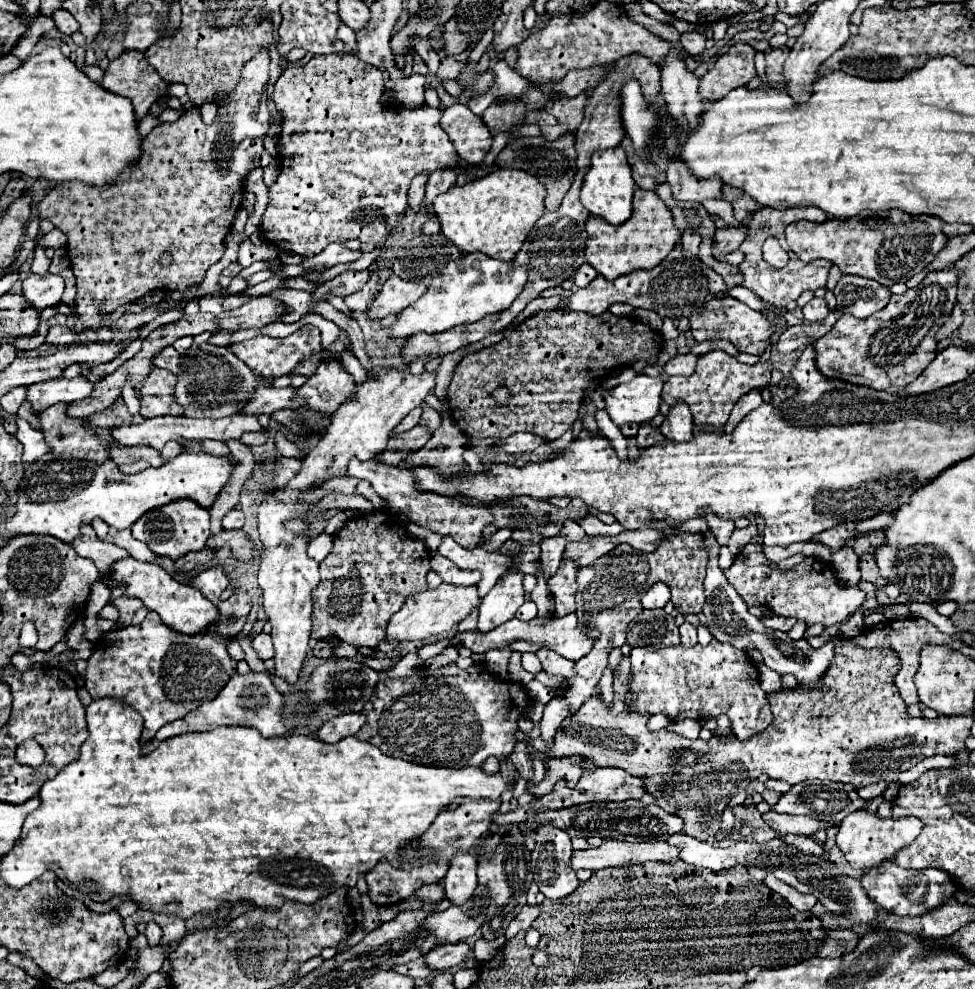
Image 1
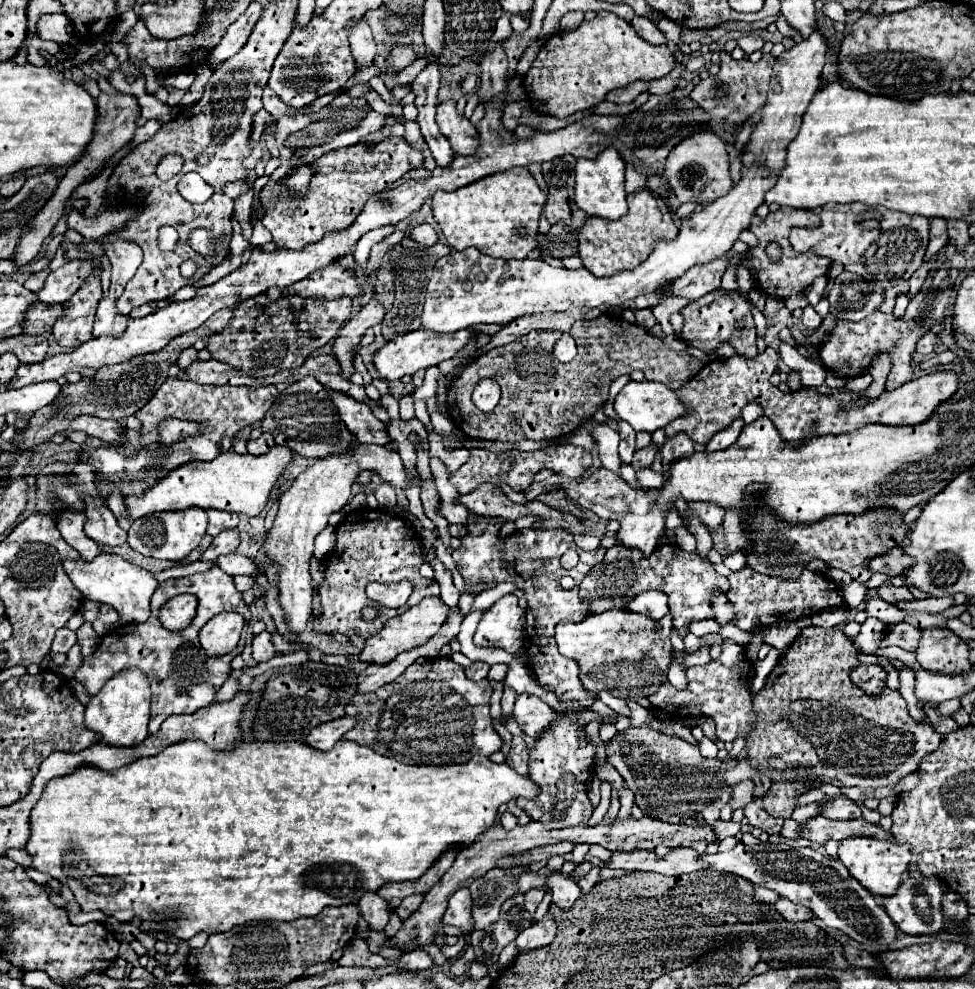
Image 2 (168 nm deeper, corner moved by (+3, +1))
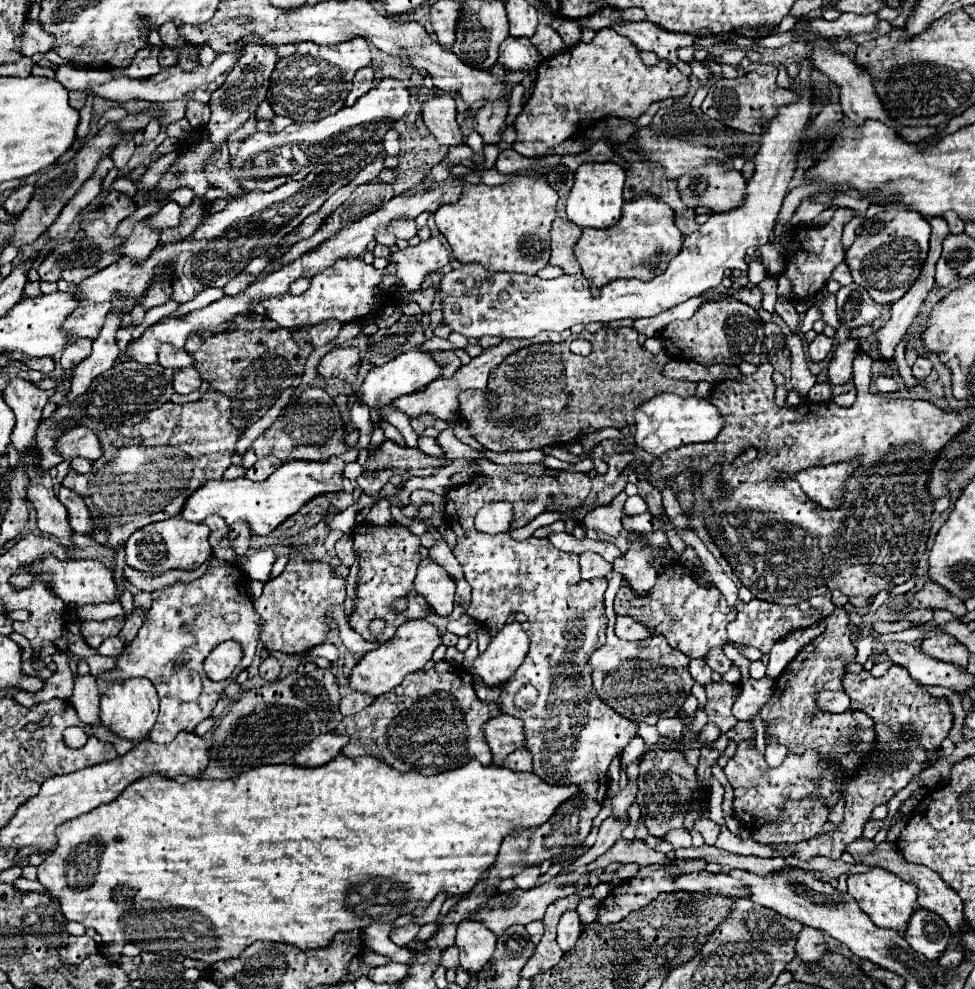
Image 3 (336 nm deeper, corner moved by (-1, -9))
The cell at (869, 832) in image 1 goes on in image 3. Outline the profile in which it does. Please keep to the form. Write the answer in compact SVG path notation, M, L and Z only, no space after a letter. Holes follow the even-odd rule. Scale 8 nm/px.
M869 867L867 873L849 875L847 887L849 887L849 893L857 899L859 907L871 917L875 925L897 929L899 933L903 933L903 929L907 927L907 917L911 917L911 913L917 907L917 887L883 867Z

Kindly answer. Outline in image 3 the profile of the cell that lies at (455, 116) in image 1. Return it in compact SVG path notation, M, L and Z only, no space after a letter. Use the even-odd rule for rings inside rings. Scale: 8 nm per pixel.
M441 95L427 101L421 113L423 113L425 125L441 145L451 147L451 145L463 143L463 133L455 121L457 113L455 113L455 101L451 95Z

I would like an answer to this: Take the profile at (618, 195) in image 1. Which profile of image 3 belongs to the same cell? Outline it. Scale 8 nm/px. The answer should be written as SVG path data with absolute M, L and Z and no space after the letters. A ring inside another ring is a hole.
M611 161L583 163L575 171L575 185L567 199L567 217L579 227L595 227L595 229L613 227L621 219L623 183L625 183L625 171L621 165Z

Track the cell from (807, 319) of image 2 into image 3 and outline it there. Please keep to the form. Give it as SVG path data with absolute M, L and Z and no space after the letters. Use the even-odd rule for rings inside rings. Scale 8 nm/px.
M819 333L809 345L807 345L807 351L809 351L809 357L813 361L823 361L827 357L827 353L831 351L831 345L833 345L833 339L825 337L823 333Z

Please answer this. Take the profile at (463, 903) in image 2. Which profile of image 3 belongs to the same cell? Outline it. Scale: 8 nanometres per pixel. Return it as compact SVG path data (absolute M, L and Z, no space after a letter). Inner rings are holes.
M467 919L457 925L457 947L461 951L461 967L469 973L477 973L495 951L497 935L493 935L481 921Z

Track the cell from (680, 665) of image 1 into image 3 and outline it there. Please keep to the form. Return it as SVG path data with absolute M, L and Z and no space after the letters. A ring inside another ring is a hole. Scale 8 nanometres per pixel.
M711 681L705 685L705 693L707 693L707 703L699 709L703 709L709 717L711 723L715 723L719 727L721 733L731 731L737 725L737 719L731 713L731 707L735 703L735 699L739 697L741 689L733 683L727 681Z

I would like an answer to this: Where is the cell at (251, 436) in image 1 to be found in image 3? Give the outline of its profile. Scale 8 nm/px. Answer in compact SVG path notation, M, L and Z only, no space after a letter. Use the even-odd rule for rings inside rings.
M271 455L261 457L253 467L247 469L245 477L251 479L251 481L263 481L263 479L267 479L267 477L269 477L281 463L283 463L283 461L279 461L277 457L271 457Z

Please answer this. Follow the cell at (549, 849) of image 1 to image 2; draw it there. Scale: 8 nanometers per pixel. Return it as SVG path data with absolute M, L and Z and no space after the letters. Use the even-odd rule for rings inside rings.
M553 873L547 877L547 887L553 893L553 903L567 911L573 907L573 903L581 897L581 889L577 883L573 883L571 877L563 877L561 873Z

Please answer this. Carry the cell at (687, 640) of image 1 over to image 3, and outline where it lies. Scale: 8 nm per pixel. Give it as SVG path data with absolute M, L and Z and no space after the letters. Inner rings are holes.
M691 659L689 669L691 669L691 677L693 677L697 683L705 685L707 681L711 681L711 669L707 667L705 659Z

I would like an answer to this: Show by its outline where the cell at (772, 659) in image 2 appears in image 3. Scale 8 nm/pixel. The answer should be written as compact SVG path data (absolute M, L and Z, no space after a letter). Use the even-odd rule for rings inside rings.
M817 623L813 627L807 629L799 629L789 633L783 641L779 641L771 653L769 653L769 663L767 663L767 673L765 677L769 679L777 679L781 675L781 671L787 667L787 663L809 643L813 641L817 635L821 635L825 631L825 623Z

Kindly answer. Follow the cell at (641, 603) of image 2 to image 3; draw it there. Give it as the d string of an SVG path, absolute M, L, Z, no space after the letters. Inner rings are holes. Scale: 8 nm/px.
M617 617L617 623L615 623L615 635L619 639L627 639L627 641L641 641L641 639L647 639L653 635L653 627L641 623L641 621L635 621L633 617Z

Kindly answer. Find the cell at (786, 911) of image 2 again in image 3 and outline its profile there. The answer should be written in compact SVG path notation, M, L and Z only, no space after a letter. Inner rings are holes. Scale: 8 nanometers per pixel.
M803 925L803 929L797 933L797 945L795 945L795 949L797 949L797 955L805 963L815 963L827 951L827 945L825 945L825 939L823 939L823 935L821 935L819 929Z

